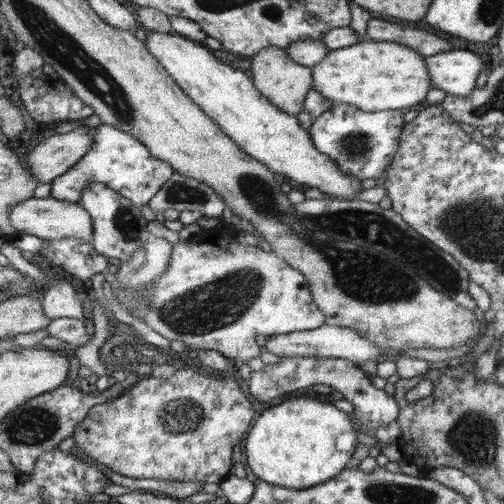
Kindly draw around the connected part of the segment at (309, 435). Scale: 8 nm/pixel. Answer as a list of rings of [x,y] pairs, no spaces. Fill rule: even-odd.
[[[312,397],[283,401],[273,407],[264,408],[261,418],[246,437],[248,468],[258,479],[278,487],[287,487],[296,491],[316,487],[341,475],[348,460],[352,458],[352,452],[336,450],[336,438],[346,432],[354,432],[350,416],[342,412],[342,409],[336,408],[330,401],[321,398],[312,399]]]

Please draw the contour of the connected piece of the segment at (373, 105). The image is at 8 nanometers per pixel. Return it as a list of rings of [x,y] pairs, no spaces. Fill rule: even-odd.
[[[372,40],[362,41],[354,46],[348,48],[342,48],[340,50],[334,50],[330,52],[328,56],[318,65],[312,67],[313,73],[313,88],[318,94],[321,94],[326,100],[331,100],[333,104],[350,104],[356,108],[360,108],[364,112],[383,112],[383,111],[400,111],[402,108],[409,109],[410,106],[418,104],[425,99],[428,95],[429,88],[432,87],[432,80],[430,80],[429,69],[426,68],[426,58],[422,57],[422,54],[416,53],[413,49],[408,49],[405,45],[392,43],[389,41],[377,42]]]

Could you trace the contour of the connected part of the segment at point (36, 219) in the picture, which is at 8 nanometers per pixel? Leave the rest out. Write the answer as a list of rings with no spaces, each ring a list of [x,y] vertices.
[[[54,197],[29,198],[11,208],[11,219],[20,234],[32,234],[44,241],[52,239],[80,239],[90,243],[93,239],[92,217],[75,202],[56,200]]]

